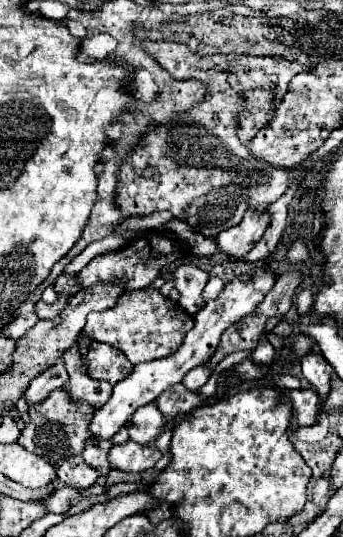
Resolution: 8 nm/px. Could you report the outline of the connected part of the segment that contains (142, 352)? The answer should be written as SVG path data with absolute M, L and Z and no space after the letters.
M142 288L132 292L122 292L116 306L104 312L92 312L82 334L92 342L110 344L126 354L126 358L136 366L142 362L150 362L156 358L166 358L178 350L182 338L186 338L188 330L194 328L192 314L186 314L178 302L162 296L154 288Z

